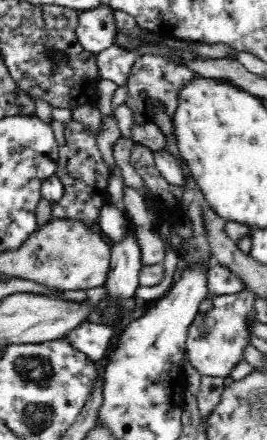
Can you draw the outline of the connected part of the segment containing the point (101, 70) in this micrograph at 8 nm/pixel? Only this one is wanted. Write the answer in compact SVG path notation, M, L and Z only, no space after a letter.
M112 44L108 49L96 55L98 78L110 79L117 87L124 88L128 83L131 67L136 58L134 52L118 48Z

